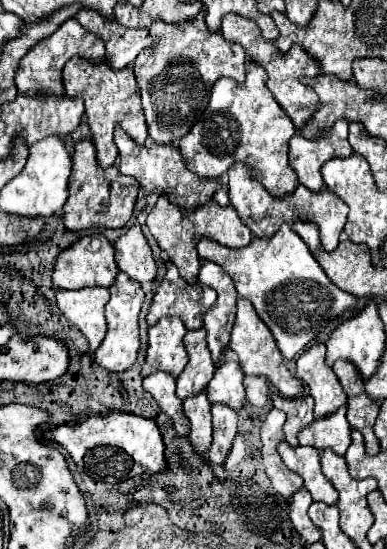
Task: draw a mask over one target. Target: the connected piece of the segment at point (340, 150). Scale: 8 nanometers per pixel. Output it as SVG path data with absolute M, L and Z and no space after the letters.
M342 119L334 123L330 133L324 133L314 141L302 135L290 139L290 167L296 171L298 183L316 193L324 187L320 175L322 165L334 157L346 159L352 153L348 143L348 123Z

